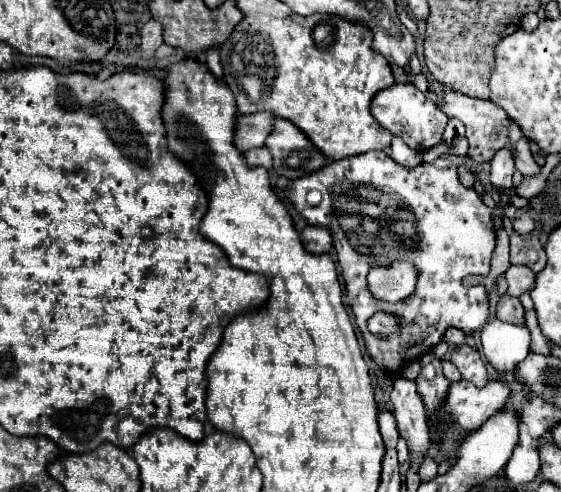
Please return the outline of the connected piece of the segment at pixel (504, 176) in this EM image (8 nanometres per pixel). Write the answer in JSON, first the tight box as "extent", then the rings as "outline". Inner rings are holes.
{"extent":[490,149,514,191],"outline":[[[504,149],[494,155],[490,161],[490,185],[498,191],[508,191],[512,189],[512,173],[514,173],[514,161],[512,161],[512,151]]]}

